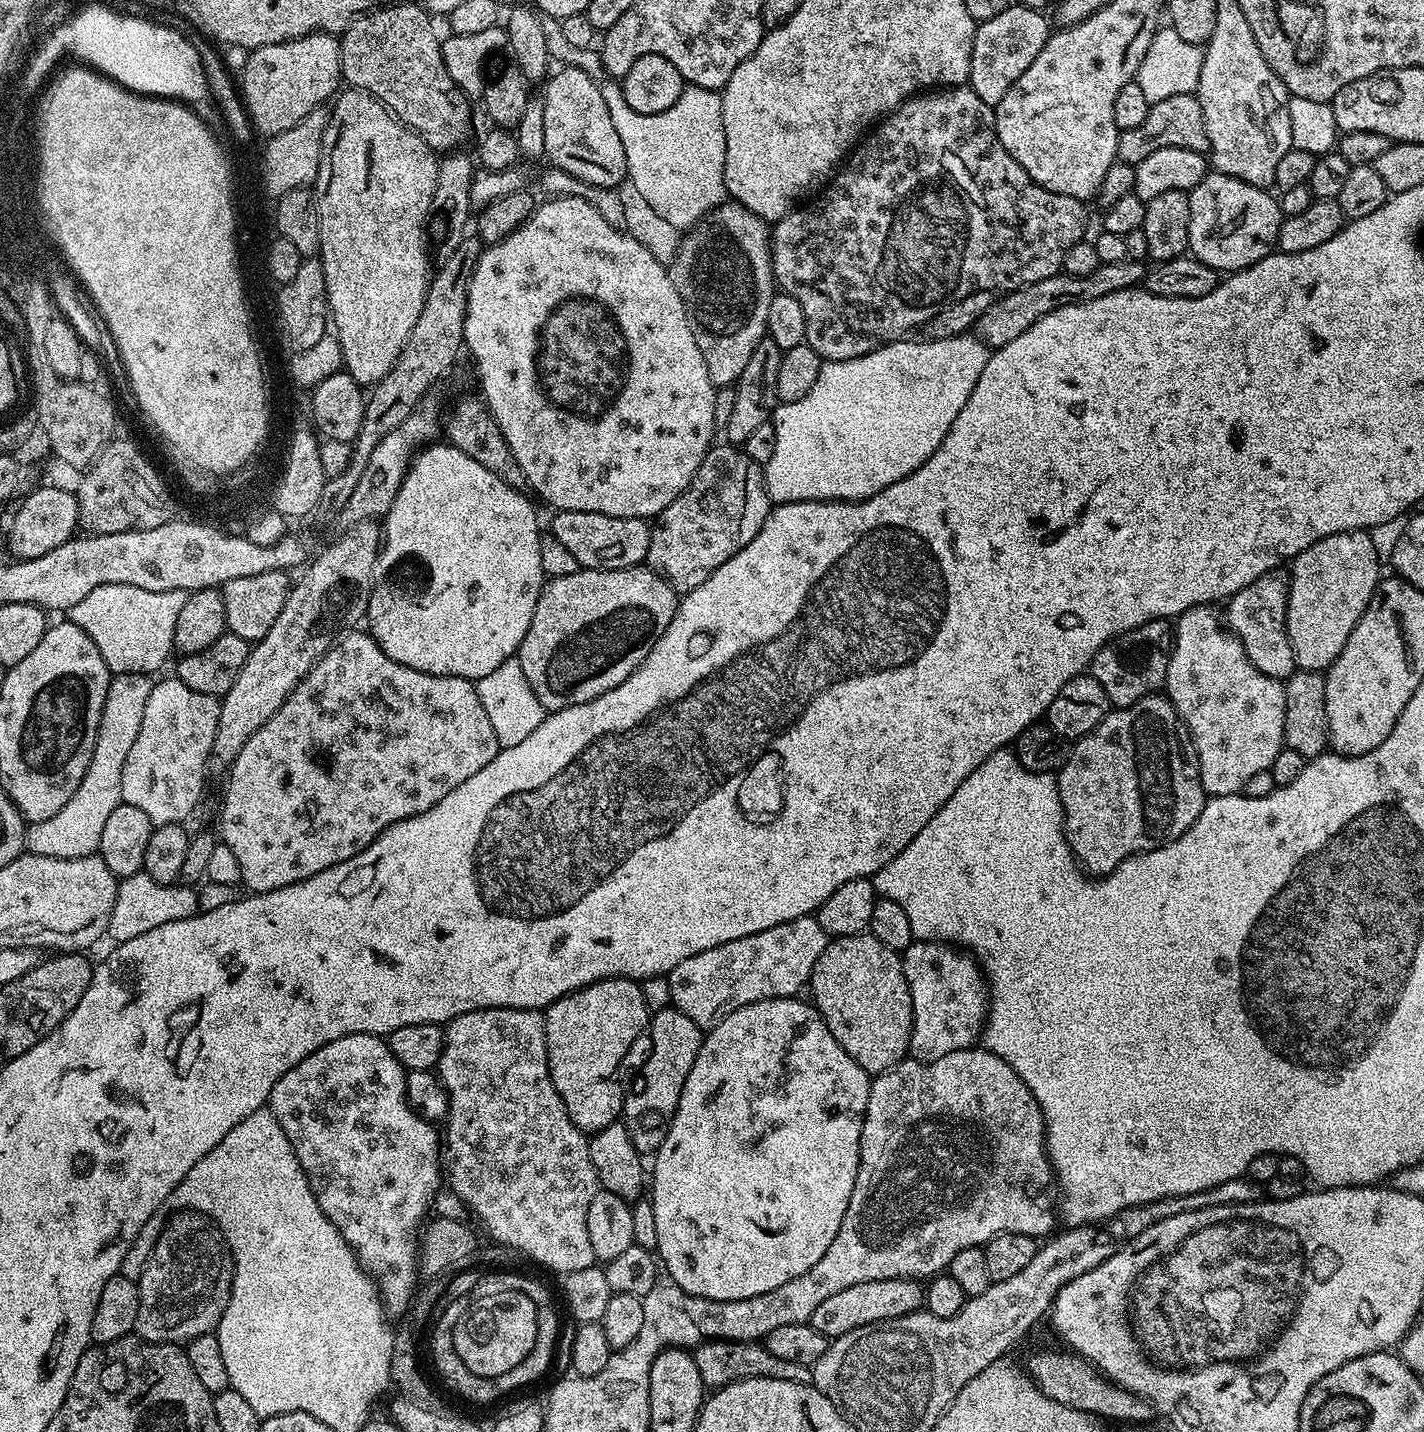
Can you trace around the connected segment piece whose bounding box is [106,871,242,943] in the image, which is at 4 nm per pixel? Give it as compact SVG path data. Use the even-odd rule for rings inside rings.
M144 871L123 877L117 885L107 937L111 937L115 943L130 941L139 934L165 925L166 922L182 921L183 918L196 915L198 911L209 912L218 910L218 906L230 906L230 902L239 900L242 895L241 889L237 886L218 886L207 882L201 883L198 891L200 891L200 905L198 905L196 890L191 885L153 884L150 876ZM146 886L149 888L148 890L146 890Z

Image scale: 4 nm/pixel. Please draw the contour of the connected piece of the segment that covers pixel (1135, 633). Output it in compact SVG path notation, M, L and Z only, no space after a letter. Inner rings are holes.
M1148 620L1102 646L1091 662L1090 675L1100 683L1102 690L1106 690L1109 705L1125 708L1143 696L1159 693L1166 682L1173 643L1174 628L1168 620Z

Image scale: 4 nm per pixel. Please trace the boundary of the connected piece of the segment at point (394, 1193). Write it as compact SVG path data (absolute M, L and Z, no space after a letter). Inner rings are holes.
M350 1034L346 1038L326 1042L326 1046L322 1046L314 1054L302 1058L302 1062L298 1062L298 1066L294 1066L294 1070L286 1070L286 1074L282 1074L282 1078L278 1078L274 1090L270 1090L270 1098L267 1103L274 1118L278 1118L278 1126L282 1126L282 1130L286 1130L286 1138L290 1138L290 1146L294 1146L294 1154L310 1182L310 1190L314 1190L318 1206L322 1206L322 1214L326 1214L326 1218L330 1218L330 1222L334 1222L334 1226L342 1234L342 1238L346 1238L346 1242L356 1253L364 1271L376 1281L376 1286L380 1290L380 1300L389 1317L402 1315L407 1310L412 1295L416 1292L418 1233L429 1215L433 1196L442 1184L441 1133L435 1132L432 1129L435 1127L408 1105L408 1099L404 1096L406 1094L405 1075L406 1069L400 1065L398 1058L394 1058L394 1054L390 1054L387 1039L370 1034Z

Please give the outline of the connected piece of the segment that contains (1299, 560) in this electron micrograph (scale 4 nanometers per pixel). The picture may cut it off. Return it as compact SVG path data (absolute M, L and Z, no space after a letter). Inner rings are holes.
M1364 530L1330 534L1314 542L1314 546L1302 550L1302 554L1291 561L1286 630L1299 671L1323 673L1336 661L1338 654L1342 654L1342 646L1346 646L1346 638L1350 638L1354 626L1358 626L1358 618L1362 618L1370 598L1375 594L1376 585L1382 579L1382 571L1380 572L1380 556L1376 553L1376 544L1368 536L1371 535Z

